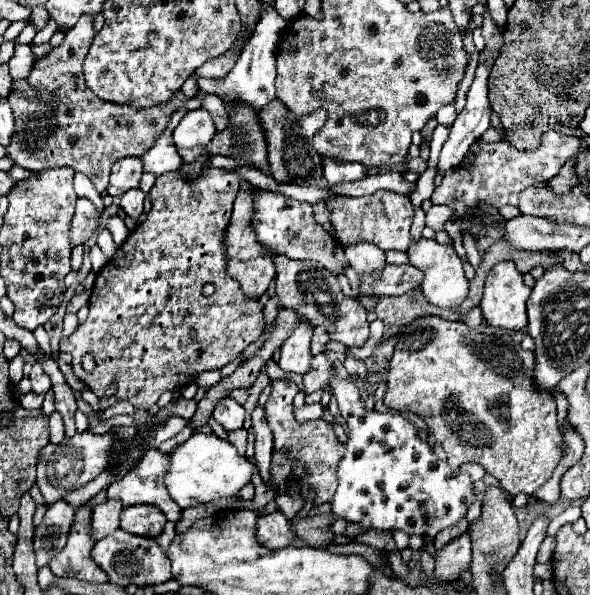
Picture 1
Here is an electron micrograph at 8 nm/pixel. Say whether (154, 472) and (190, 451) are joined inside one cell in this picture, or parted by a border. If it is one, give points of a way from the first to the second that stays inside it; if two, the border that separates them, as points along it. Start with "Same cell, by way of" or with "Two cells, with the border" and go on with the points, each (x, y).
Two cells, with the border (169, 455), (170, 468), (165, 476), (165, 484), (173, 500), (184, 509)

